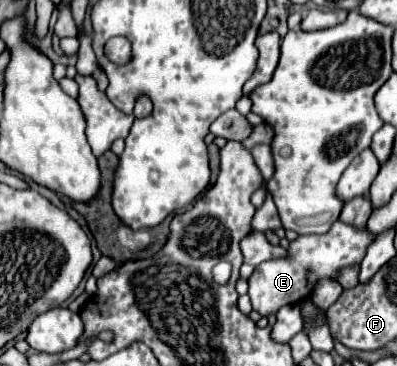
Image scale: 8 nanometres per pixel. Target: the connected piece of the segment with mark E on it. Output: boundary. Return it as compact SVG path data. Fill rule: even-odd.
M339 219L325 235L299 235L289 243L287 257L269 259L255 267L253 275L249 277L249 297L253 309L265 317L269 313L277 313L283 305L297 305L309 299L311 291L321 279L337 281L341 269L359 265L367 253L367 245L371 245L373 239L375 235L369 233L367 227L351 227Z

